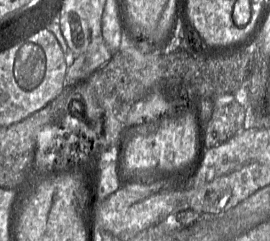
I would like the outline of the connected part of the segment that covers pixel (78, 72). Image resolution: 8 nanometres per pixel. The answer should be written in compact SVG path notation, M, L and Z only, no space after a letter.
M104 43L92 44L89 49L75 56L66 73L66 88L88 79L95 71L106 65L113 53Z

